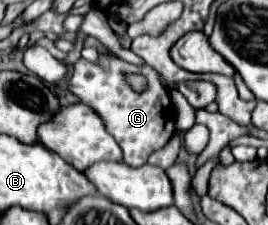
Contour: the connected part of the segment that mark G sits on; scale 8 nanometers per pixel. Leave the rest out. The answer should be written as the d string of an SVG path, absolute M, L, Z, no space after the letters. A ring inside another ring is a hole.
M100 56L100 64L90 64L88 60L78 60L74 64L74 74L68 80L68 88L84 104L94 108L106 124L106 130L116 138L124 152L124 162L128 166L146 164L148 156L160 150L176 130L176 118L172 110L170 92L160 84L158 72L150 66L134 66L114 56ZM140 74L146 78L148 86L142 92L130 88L126 76Z

